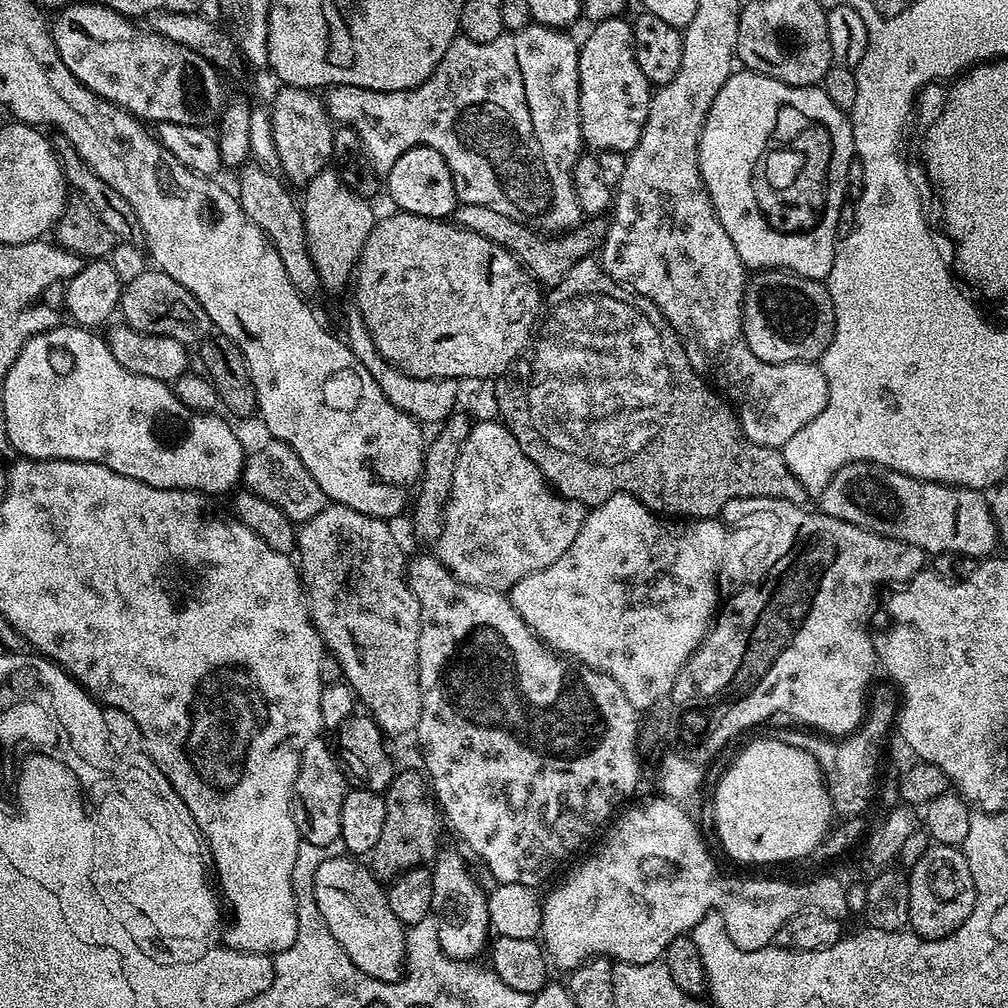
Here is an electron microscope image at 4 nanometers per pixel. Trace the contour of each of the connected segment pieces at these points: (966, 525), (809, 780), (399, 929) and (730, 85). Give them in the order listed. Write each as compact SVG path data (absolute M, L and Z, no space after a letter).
M847 464L838 470L818 497L818 508L827 516L845 520L867 532L918 546L926 554L957 552L988 558L998 548L996 519L983 491L916 480L878 464Z
M783 738L756 740L746 745L716 784L716 836L721 846L744 864L776 864L779 860L811 857L833 820L828 785L818 762L806 750L790 746Z
M348 854L332 856L329 860L321 859L312 875L314 882L314 898L318 902L318 910L330 930L330 934L338 940L346 954L350 956L354 966L384 983L401 979L402 969L406 964L406 928L398 918L394 918L394 910L388 905L388 893L385 885L376 879L375 872L367 863Z
M736 70L726 78L726 82L718 90L718 94L710 106L698 146L698 166L704 188L714 206L718 222L722 224L722 230L726 230L726 234L730 236L730 242L734 242L734 250L738 250L744 265L752 270L793 272L795 276L805 276L821 282L827 281L830 266L834 262L838 243L836 239L838 214L840 207L846 203L847 167L850 166L852 159L854 159L852 121L838 106L834 106L834 102L830 102L830 98L826 98L823 87L795 88L769 76L764 76L761 72L751 70Z

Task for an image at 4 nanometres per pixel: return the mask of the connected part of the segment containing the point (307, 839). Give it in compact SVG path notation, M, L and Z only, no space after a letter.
M324 738L306 742L306 750L302 750L300 769L296 775L296 790L292 802L294 822L298 826L303 843L312 844L317 850L324 850L327 844L335 845L339 841L342 802L350 790L349 781L337 753L330 744L329 748Z

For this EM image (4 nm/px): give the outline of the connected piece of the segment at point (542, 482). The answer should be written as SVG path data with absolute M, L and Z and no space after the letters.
M481 420L471 425L469 436L458 455L453 484L450 486L449 498L444 506L443 528L440 536L434 541L434 547L436 547L434 552L440 563L462 583L475 588L486 588L490 592L507 593L515 584L522 582L522 578L526 578L538 570L546 570L546 566L558 562L558 558L562 558L562 554L566 554L566 550L570 550L574 538L578 538L578 530L582 530L585 515L585 505L578 503L577 500L568 500L559 491L550 487L548 481L544 479L544 475L538 470L538 466L534 466L534 462L530 462L530 458L526 454L522 454L522 446L518 446L518 442L509 428L504 427L503 423L496 420Z

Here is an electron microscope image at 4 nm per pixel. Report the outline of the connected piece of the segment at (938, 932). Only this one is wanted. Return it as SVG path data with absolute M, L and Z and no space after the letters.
M933 843L926 854L911 865L907 877L910 890L908 923L917 936L925 940L941 940L951 932L957 932L966 918L970 918L976 905L976 887L970 866L959 847Z

